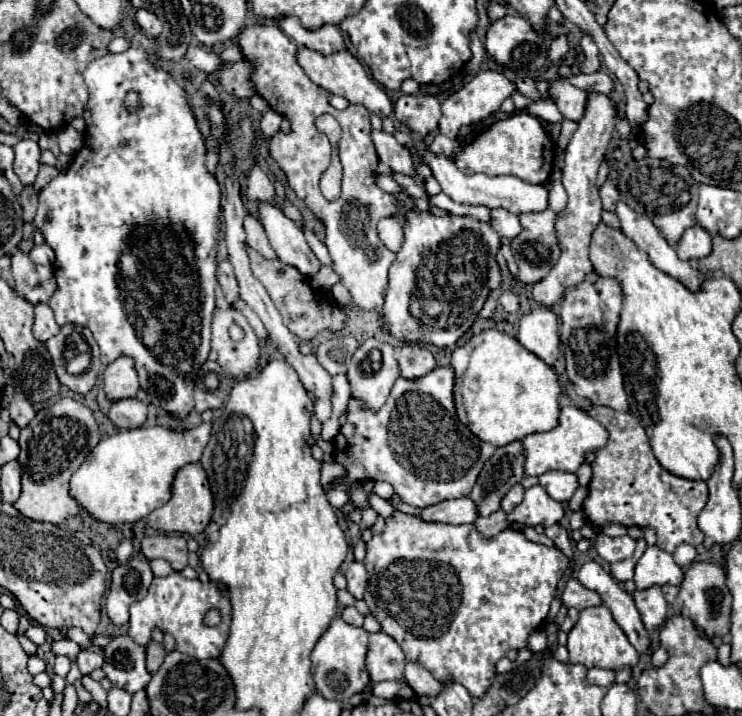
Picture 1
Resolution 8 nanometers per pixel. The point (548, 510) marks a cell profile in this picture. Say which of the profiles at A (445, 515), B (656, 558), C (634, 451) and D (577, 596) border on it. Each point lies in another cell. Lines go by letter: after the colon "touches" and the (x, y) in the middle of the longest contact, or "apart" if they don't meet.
A: apart
B: apart
C: apart
D: apart

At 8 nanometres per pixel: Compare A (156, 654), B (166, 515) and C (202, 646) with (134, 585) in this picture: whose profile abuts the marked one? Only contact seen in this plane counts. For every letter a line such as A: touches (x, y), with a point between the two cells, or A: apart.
A: apart
B: apart
C: touches (138, 601)

